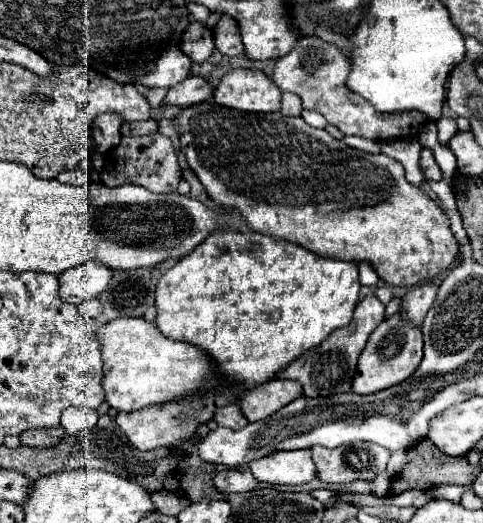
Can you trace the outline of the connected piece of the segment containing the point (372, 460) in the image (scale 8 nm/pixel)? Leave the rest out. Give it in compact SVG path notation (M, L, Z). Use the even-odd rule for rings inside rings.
M354 442L332 450L316 446L312 450L312 458L322 482L346 484L354 480L374 480L386 470L390 452L378 444Z

